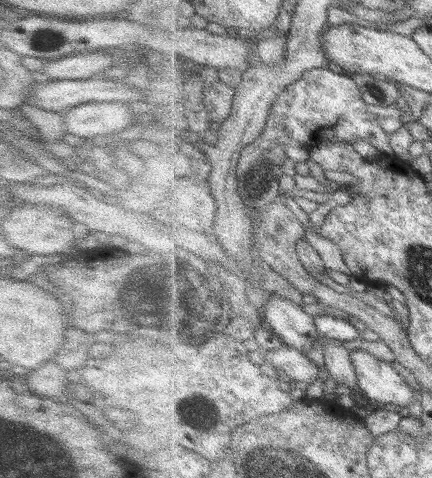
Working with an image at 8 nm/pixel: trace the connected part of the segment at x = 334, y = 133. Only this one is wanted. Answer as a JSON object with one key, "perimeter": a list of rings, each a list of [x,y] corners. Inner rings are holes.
{"perimeter":[[[328,67],[312,69],[304,74],[299,81],[289,85],[280,95],[271,111],[284,119],[286,128],[295,141],[294,144],[311,150],[329,140],[353,144],[357,137],[361,137],[380,152],[395,155],[393,146],[390,144],[391,134],[381,127],[377,115],[363,99],[364,87],[356,76],[335,73]]]}

